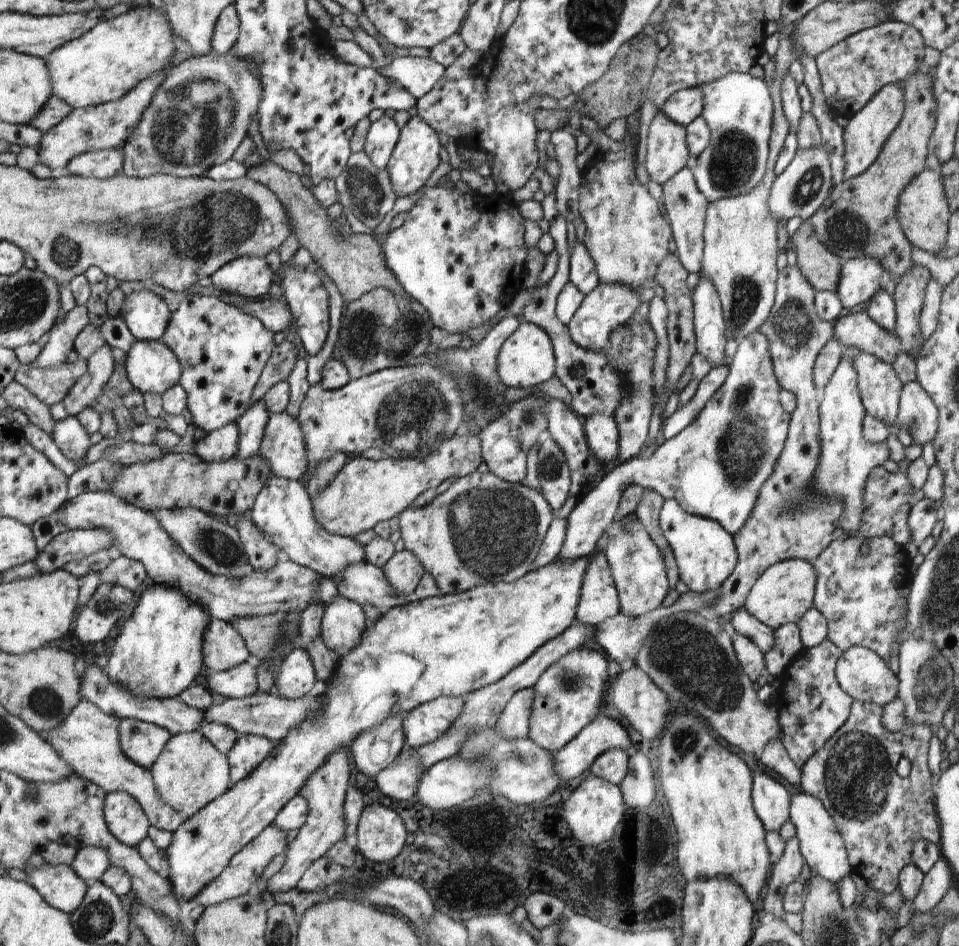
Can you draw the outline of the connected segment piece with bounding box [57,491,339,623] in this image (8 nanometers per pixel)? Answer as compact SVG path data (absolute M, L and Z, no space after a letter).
M91 491L80 494L60 508L58 522L67 529L102 528L112 534L114 546L121 555L141 563L145 572L156 584L176 586L188 600L202 605L210 619L230 620L242 616L267 616L290 612L301 614L308 604L320 600L328 606L339 595L338 585L330 577L322 577L310 568L298 565L292 560L280 560L272 570L254 570L243 578L226 578L207 572L198 565L176 540L164 530L160 520L144 509L136 508L108 491Z

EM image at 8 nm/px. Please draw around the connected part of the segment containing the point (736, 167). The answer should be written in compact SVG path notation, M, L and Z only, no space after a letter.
M730 72L714 82L698 86L702 92L702 117L710 130L710 144L694 162L692 174L708 203L748 194L764 177L773 132L774 100L766 78Z

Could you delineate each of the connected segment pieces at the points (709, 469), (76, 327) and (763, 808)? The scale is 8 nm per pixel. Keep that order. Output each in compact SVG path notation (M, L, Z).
M752 332L738 342L738 351L729 361L729 374L722 387L706 402L696 420L674 439L669 439L658 447L649 458L634 457L627 462L618 464L610 471L596 488L592 488L584 500L577 502L576 507L567 518L565 540L560 550L560 560L578 560L588 558L596 552L596 543L604 530L613 521L621 502L621 494L631 485L642 489L656 490L664 498L678 500L680 506L697 516L716 520L730 535L736 536L748 516L752 516L752 508L756 508L756 500L762 484L772 476L778 456L784 450L791 414L780 404L778 380L774 376L773 363L770 356L770 344L764 334Z
M74 306L70 312L55 323L50 331L50 340L42 348L42 352L31 366L38 368L54 368L62 362L66 362L67 355L74 348L74 340L90 322L88 318L88 308L86 306Z
M752 771L751 800L766 831L779 832L789 820L790 790L765 772Z

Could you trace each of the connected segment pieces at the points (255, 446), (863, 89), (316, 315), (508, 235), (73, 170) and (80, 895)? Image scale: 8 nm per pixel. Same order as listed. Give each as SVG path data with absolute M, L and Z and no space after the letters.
M262 398L256 404L251 404L247 413L235 423L238 425L240 436L236 458L246 460L258 454L264 439L269 414Z
M889 20L880 22L876 26L864 29L839 44L828 48L819 56L814 58L820 82L822 82L822 92L826 98L826 104L831 112L838 116L844 116L848 120L852 119L886 84L894 82L904 82L906 78L914 74L924 74L929 66L924 62L925 57L924 38L920 30L914 26Z
M281 264L277 270L278 284L283 289L283 298L286 300L291 314L298 325L298 336L306 352L314 356L322 350L328 334L328 292L324 286L320 286L320 276L315 271L306 268L294 268L294 266Z
M443 185L432 186L422 194L422 198L416 200L403 224L390 231L388 238L382 242L388 270L395 274L404 292L424 306L434 323L433 327L450 334L465 334L474 326L491 322L498 310L508 306L519 290L518 273L525 247L525 219L510 191L502 194L495 192L484 198L484 202L486 208L480 208L474 195L466 196Z
M124 148L98 150L74 156L66 166L70 175L108 179L123 171Z
M28 862L24 864L23 870L28 874L29 884L47 904L68 915L75 912L87 896L89 884L72 870L72 866L43 864L35 868Z

